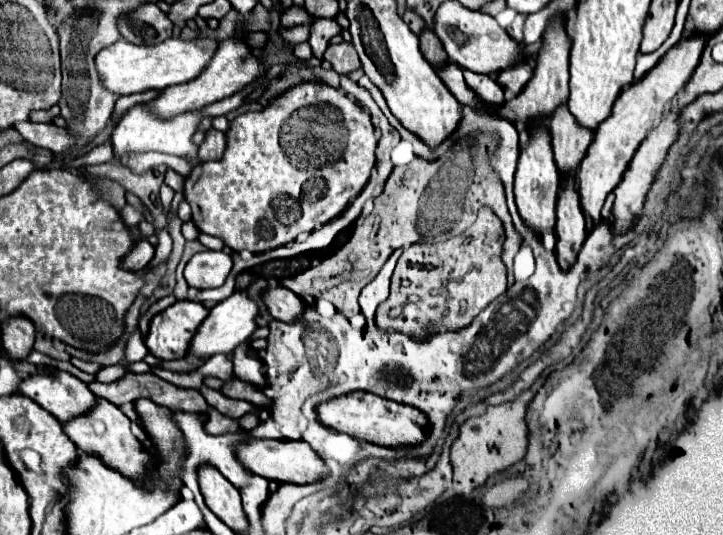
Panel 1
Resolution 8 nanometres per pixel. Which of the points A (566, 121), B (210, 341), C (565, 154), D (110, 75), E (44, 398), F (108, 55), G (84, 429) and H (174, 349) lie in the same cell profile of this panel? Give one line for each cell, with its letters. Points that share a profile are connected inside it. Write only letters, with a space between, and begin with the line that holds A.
A C
B
D F
E
G
H

